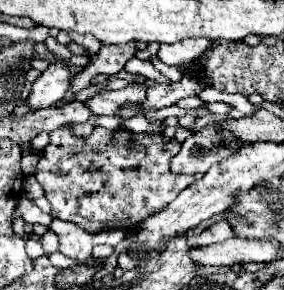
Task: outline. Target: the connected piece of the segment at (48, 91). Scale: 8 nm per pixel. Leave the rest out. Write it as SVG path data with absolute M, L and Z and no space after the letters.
M64 60L52 62L48 66L48 70L44 70L40 74L40 78L34 82L32 94L28 96L26 102L32 108L56 106L70 90L70 82L72 82L72 72L70 72L68 62L64 62Z

